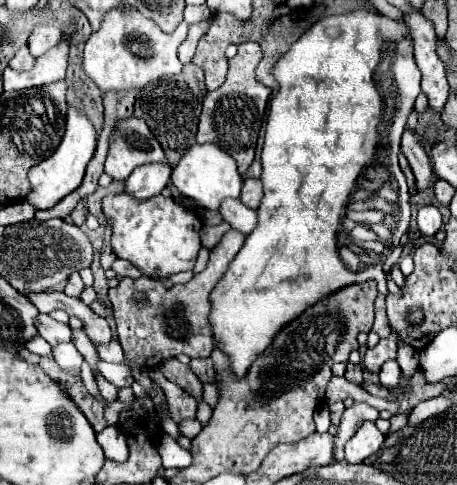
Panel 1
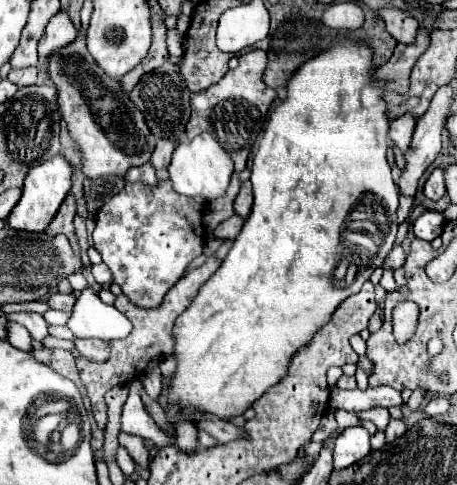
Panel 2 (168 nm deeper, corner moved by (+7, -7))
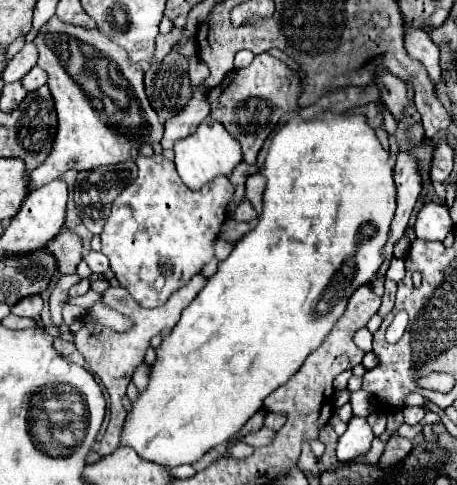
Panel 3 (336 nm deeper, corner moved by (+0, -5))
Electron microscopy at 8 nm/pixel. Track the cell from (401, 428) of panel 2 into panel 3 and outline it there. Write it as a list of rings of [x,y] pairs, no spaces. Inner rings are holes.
[[[392,435],[386,443],[386,451],[380,459],[380,467],[388,467],[388,465],[394,465],[398,463],[400,459],[404,459],[412,449],[412,441],[410,439],[404,439],[404,437],[398,437],[398,435]]]

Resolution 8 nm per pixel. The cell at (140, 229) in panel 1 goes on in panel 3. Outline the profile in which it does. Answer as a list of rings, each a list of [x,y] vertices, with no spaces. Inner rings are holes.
[[[164,155],[138,157],[138,159],[136,159],[136,165],[138,165],[138,177],[136,177],[136,181],[134,181],[132,185],[128,185],[128,187],[116,197],[116,201],[112,203],[112,211],[110,211],[110,217],[108,217],[106,225],[104,225],[104,231],[100,233],[100,239],[102,239],[102,253],[108,257],[110,267],[112,267],[112,271],[114,271],[116,279],[120,281],[120,285],[122,285],[124,289],[128,289],[128,293],[130,293],[142,307],[154,309],[154,307],[164,305],[164,301],[168,301],[170,293],[174,293],[176,289],[184,287],[184,285],[190,281],[190,277],[192,277],[194,273],[198,273],[198,271],[214,257],[214,239],[216,239],[216,235],[218,235],[218,231],[220,231],[220,225],[222,225],[224,219],[226,219],[224,207],[226,207],[226,203],[232,199],[232,185],[230,185],[230,179],[228,179],[228,177],[218,177],[216,181],[210,181],[208,185],[204,185],[204,189],[192,191],[192,189],[188,189],[188,187],[180,181],[174,163],[168,161]]]

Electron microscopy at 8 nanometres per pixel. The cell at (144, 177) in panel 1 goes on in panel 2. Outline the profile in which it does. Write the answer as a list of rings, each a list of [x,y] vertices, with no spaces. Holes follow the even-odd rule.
[[[159,139],[157,141],[157,147],[155,147],[153,157],[151,157],[151,163],[153,163],[155,169],[161,169],[161,167],[169,165],[169,159],[171,159],[171,153],[173,153],[175,145],[177,145],[175,139]]]

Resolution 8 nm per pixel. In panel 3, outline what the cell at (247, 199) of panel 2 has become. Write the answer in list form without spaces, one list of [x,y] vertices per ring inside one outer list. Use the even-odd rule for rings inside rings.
[[[254,173],[246,181],[246,199],[252,203],[256,213],[262,211],[262,193],[266,187],[266,179],[260,173]]]

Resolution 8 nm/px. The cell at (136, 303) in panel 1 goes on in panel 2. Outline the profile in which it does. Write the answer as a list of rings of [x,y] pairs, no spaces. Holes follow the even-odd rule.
[[[213,255],[207,257],[207,261],[197,267],[197,269],[191,269],[187,271],[175,285],[173,289],[165,295],[163,303],[157,307],[157,309],[141,309],[133,303],[129,303],[129,299],[125,299],[125,295],[119,295],[117,301],[115,301],[115,307],[133,323],[133,331],[129,337],[125,339],[119,339],[119,341],[109,341],[109,347],[111,347],[111,355],[105,363],[97,363],[97,361],[89,361],[87,357],[79,355],[75,357],[77,361],[77,369],[79,369],[79,375],[87,387],[87,395],[91,399],[91,407],[93,407],[93,417],[97,421],[97,425],[105,431],[105,425],[107,425],[107,403],[105,403],[105,393],[109,389],[113,389],[115,385],[127,385],[131,383],[133,379],[141,377],[143,371],[147,369],[149,361],[159,355],[159,357],[169,357],[173,353],[173,335],[171,335],[171,329],[173,329],[173,323],[175,319],[185,311],[185,307],[189,307],[189,303],[193,301],[193,297],[197,295],[199,287],[219,269],[221,261],[217,261]]]

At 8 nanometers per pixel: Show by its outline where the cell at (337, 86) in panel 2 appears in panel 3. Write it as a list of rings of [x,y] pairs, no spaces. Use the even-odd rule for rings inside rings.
[[[322,111],[322,113],[314,115],[314,119],[302,119],[300,115],[294,115],[282,127],[278,127],[278,131],[272,137],[264,167],[260,169],[260,173],[266,177],[266,191],[264,191],[264,211],[258,215],[258,225],[234,245],[230,257],[220,263],[218,271],[208,279],[208,283],[202,287],[202,291],[196,295],[196,299],[184,309],[182,317],[176,323],[176,327],[172,329],[172,333],[162,341],[160,349],[156,351],[156,361],[150,369],[152,373],[150,373],[148,389],[140,393],[138,401],[132,405],[130,415],[126,417],[122,445],[130,445],[140,457],[154,461],[158,465],[176,467],[176,465],[184,465],[184,463],[194,463],[212,447],[232,439],[242,429],[242,425],[256,411],[260,411],[262,401],[298,373],[304,359],[312,351],[316,351],[322,345],[326,333],[332,331],[338,317],[344,313],[352,293],[358,287],[370,283],[382,265],[382,249],[388,241],[388,229],[390,229],[390,223],[392,223],[392,217],[396,211],[396,185],[394,185],[394,175],[392,175],[394,171],[392,171],[392,165],[388,163],[388,159],[390,159],[390,155],[382,149],[378,137],[376,137],[376,131],[368,125],[366,115],[344,115],[344,113]],[[364,223],[370,223],[376,227],[378,243],[360,243],[358,241],[360,227]]]

